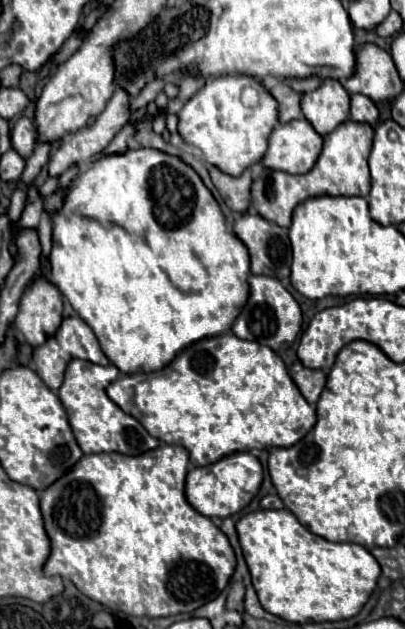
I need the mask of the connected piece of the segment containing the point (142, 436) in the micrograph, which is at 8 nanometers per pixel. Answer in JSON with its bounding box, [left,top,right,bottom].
[58,360,158,456]

